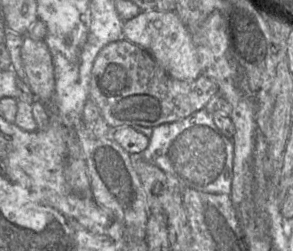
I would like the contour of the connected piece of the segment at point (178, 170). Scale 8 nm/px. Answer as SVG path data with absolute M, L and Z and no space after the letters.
M218 91L203 109L179 121L154 127L148 147L139 153L140 157L173 176L183 188L230 195L234 145L213 121L213 113L220 97L223 95Z

